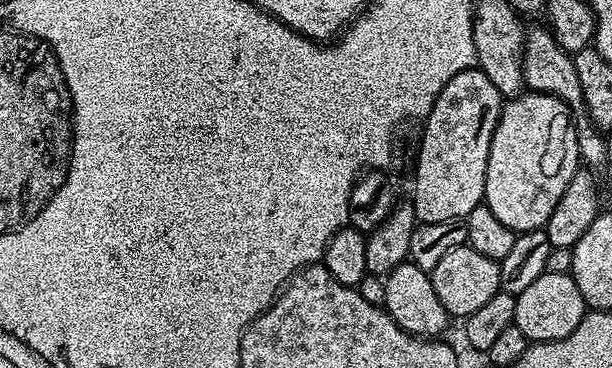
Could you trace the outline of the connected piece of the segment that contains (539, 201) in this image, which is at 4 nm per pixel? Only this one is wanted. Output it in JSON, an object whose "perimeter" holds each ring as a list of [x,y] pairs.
{"perimeter":[[[521,92],[503,105],[502,115],[496,124],[492,144],[488,152],[488,172],[486,173],[486,197],[484,204],[508,228],[518,234],[527,234],[529,230],[540,230],[552,216],[552,208],[564,196],[568,180],[580,168],[578,156],[577,128],[575,115],[568,104],[556,95],[535,92]]]}

